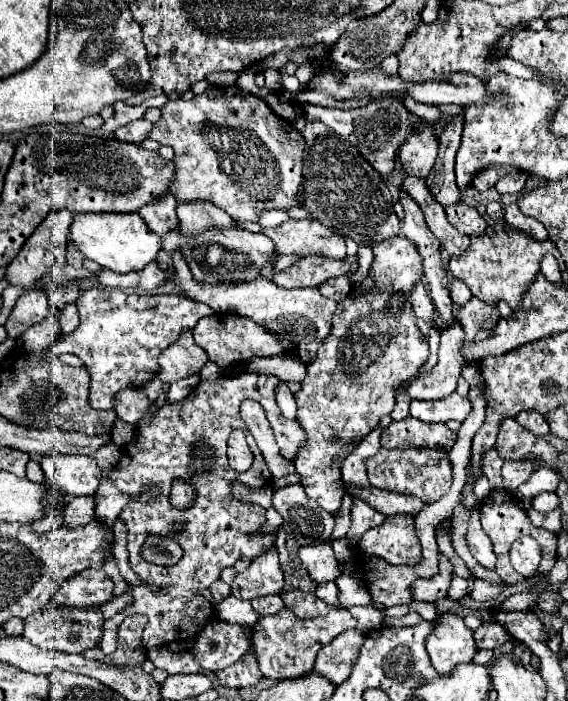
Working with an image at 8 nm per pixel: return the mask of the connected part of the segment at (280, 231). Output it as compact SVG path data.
M302 219L302 221L284 221L278 227L262 229L266 237L270 237L276 243L276 255L268 265L260 269L260 275L266 279L272 279L274 265L280 255L324 255L332 259L346 259L346 243L340 235L332 233L318 221Z

